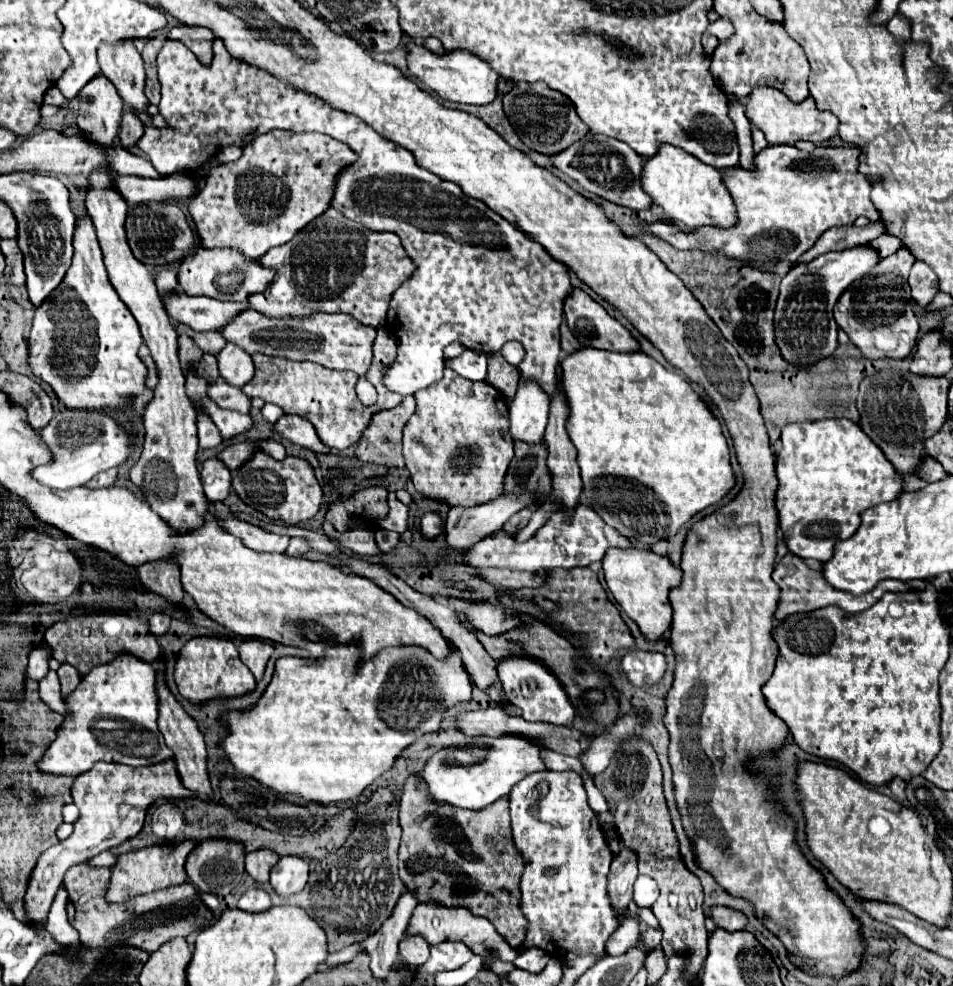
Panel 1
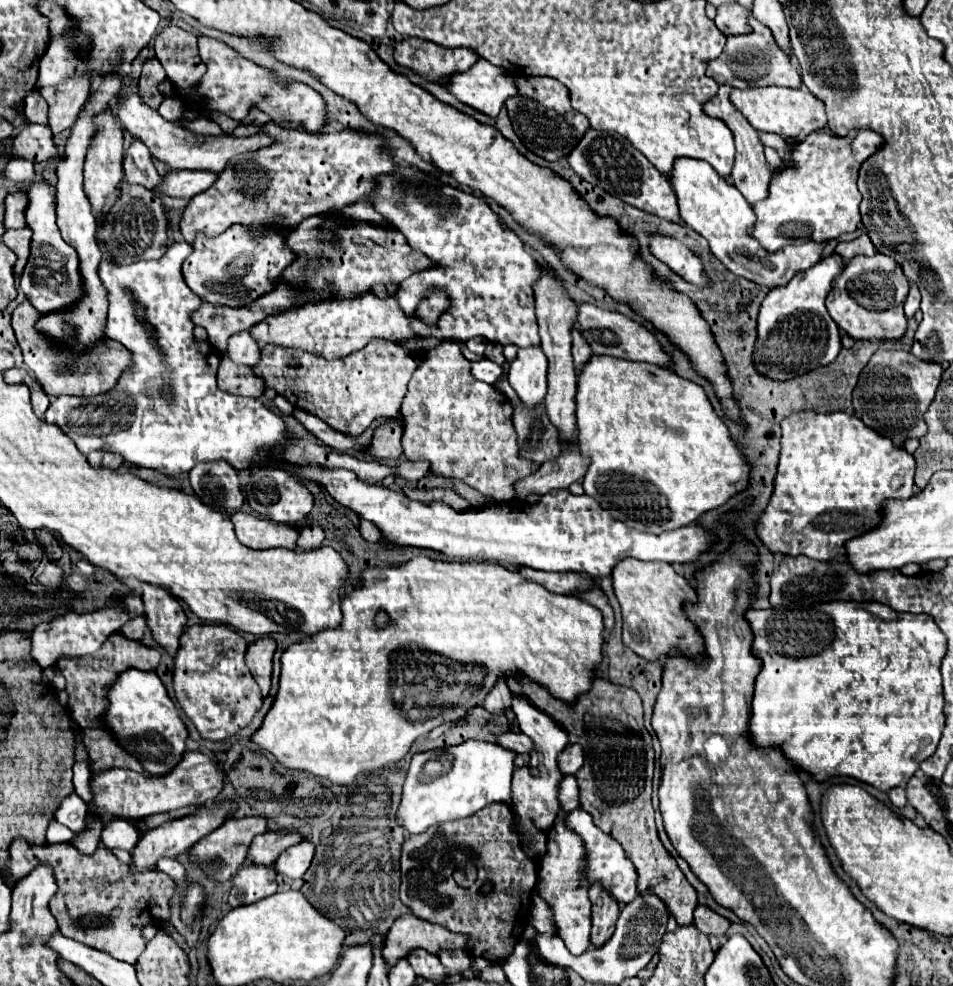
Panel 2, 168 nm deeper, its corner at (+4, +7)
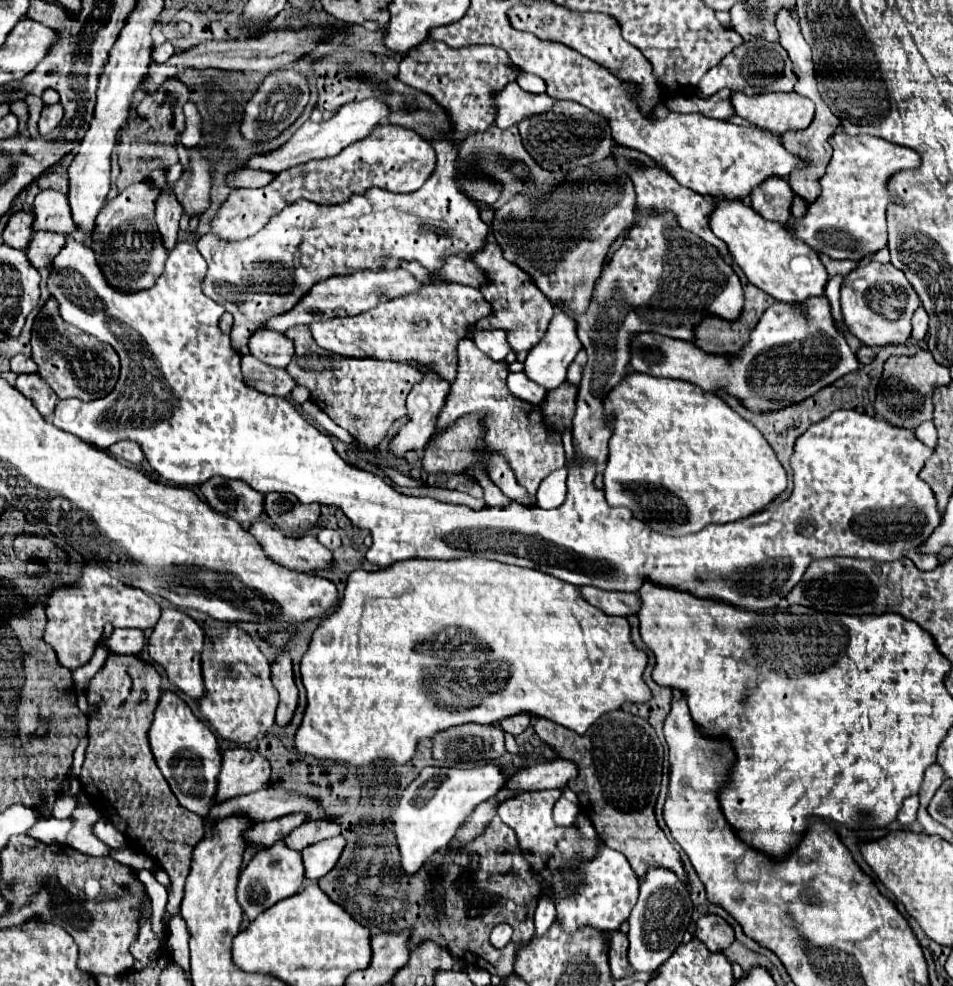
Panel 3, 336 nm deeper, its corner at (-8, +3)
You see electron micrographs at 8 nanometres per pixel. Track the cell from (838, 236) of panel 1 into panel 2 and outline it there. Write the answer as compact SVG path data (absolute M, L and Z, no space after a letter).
M678 157L674 161L674 169L668 181L678 197L682 221L696 233L700 233L710 243L712 253L738 277L766 287L786 285L794 277L794 273L810 269L828 245L828 241L806 241L800 247L788 245L776 253L768 253L766 249L762 249L748 233L748 229L752 229L756 221L750 203L732 183L728 183L728 179L720 177L716 169L712 169L712 165L708 165L706 161Z

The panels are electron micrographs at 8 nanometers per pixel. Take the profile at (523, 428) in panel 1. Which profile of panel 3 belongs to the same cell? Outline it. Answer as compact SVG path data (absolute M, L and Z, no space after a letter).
M556 311L552 321L550 321L550 327L548 327L548 333L544 335L544 339L530 349L528 353L528 359L526 359L526 375L536 381L538 385L542 385L544 389L556 389L558 385L564 383L566 379L566 369L568 365L572 363L572 359L576 357L576 353L582 349L582 343L578 339L578 323L574 317L570 317L568 313L562 313L562 311Z

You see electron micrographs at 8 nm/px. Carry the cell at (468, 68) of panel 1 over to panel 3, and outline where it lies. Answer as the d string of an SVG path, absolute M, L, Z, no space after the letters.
M508 83L498 95L496 95L496 105L498 105L498 117L496 125L500 129L508 129L512 125L518 125L524 117L532 117L536 113L546 113L552 109L556 99L552 99L546 93L534 95L526 93L518 87L518 83Z

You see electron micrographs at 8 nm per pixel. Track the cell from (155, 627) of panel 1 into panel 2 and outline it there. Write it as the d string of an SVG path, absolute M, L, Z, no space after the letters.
M140 615L140 617L136 617L136 619L130 619L120 631L122 631L122 635L126 635L128 639L140 641L146 629L148 629L148 625L146 625L146 621L144 621L144 615Z

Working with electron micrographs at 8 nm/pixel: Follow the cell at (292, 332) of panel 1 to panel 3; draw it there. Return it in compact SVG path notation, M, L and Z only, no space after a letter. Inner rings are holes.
M456 283L424 285L420 293L398 297L374 311L346 319L312 323L310 331L316 343L332 353L356 359L372 357L380 361L412 361L412 365L422 369L422 373L424 365L432 363L436 365L436 373L452 383L452 377L456 377L456 341L460 341L460 337L468 337L468 325L476 325L476 321L480 321L480 317L488 317L488 313L492 313L492 307L480 289ZM402 327L422 331L404 331Z

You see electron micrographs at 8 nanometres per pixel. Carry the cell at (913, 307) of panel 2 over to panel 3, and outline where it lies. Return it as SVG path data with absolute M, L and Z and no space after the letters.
M920 307L912 317L912 335L910 337L914 341L922 341L926 337L926 333L928 333L928 313Z

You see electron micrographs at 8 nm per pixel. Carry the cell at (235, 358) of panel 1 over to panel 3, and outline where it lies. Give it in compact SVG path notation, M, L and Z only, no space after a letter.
M260 329L250 339L250 353L268 365L286 367L294 357L294 345L284 333Z

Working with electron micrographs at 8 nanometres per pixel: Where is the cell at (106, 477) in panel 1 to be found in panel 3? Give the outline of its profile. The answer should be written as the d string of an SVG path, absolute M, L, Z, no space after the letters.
M122 441L116 447L110 447L110 453L128 461L128 463L140 463L144 459L144 453L136 441Z

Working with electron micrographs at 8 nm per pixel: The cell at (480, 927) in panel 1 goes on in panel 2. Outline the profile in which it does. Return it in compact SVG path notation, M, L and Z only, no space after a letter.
M414 913L400 915L386 935L384 957L388 965L394 965L400 957L406 957L408 951L422 947L430 953L438 953L440 949L466 949L468 937L464 933L448 933L448 929L440 925L432 925L430 921L420 921Z

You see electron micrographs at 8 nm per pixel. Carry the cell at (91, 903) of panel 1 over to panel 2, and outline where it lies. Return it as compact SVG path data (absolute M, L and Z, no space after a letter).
M16 839L10 847L10 861L6 867L10 879L18 881L28 875L36 865L36 857L42 857L54 867L58 891L50 901L50 911L56 917L60 931L74 941L106 951L114 959L134 965L146 947L140 917L146 915L152 925L170 919L170 899L178 885L162 871L130 873L128 865L122 865L104 845L92 855L84 855L72 843L30 847L24 839Z

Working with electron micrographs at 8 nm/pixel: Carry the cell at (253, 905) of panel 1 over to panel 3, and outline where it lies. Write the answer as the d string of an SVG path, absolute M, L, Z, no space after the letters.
M276 841L276 845L270 845L268 849L258 849L256 855L250 859L246 869L240 873L238 881L238 903L248 915L250 921L254 921L260 913L270 909L274 903L292 897L304 881L304 865L300 851L288 849L284 841Z

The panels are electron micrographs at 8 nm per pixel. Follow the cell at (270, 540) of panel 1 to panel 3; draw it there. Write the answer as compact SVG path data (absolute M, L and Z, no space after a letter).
M256 521L250 527L250 533L264 547L268 557L272 557L280 565L286 565L288 569L296 569L300 573L332 569L332 551L318 543L314 535L304 535L300 539L284 537L278 529L270 527L264 521Z

